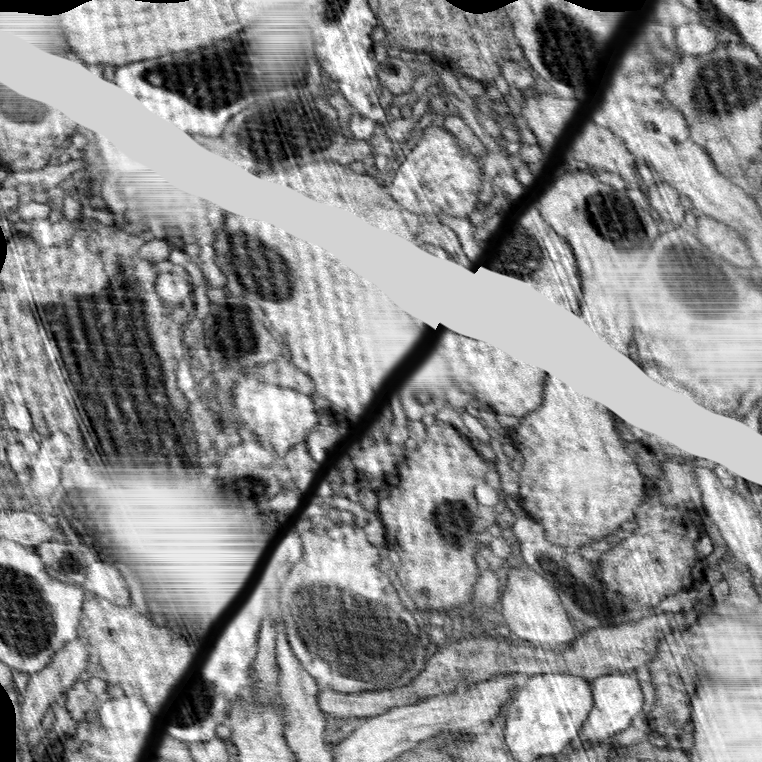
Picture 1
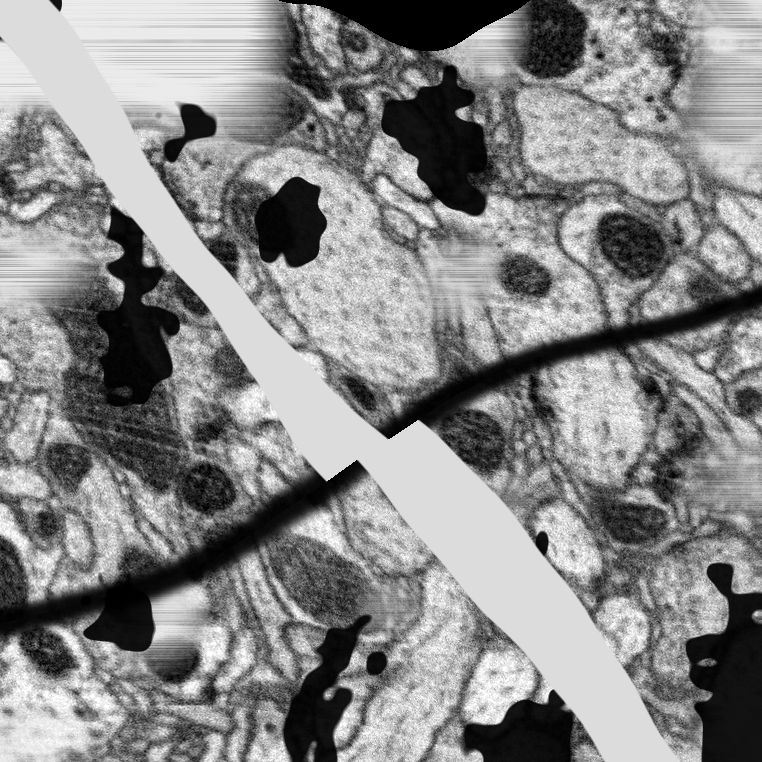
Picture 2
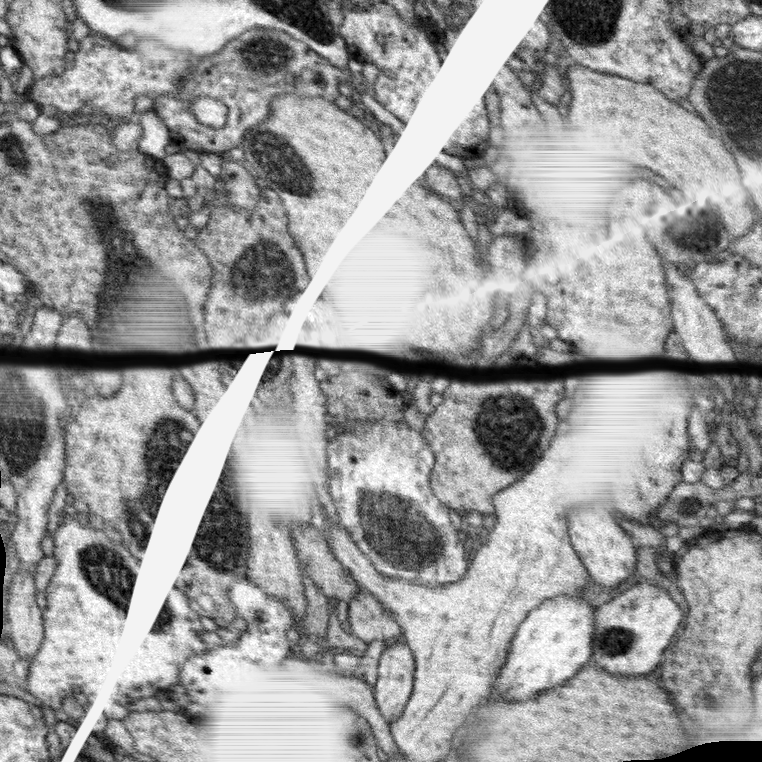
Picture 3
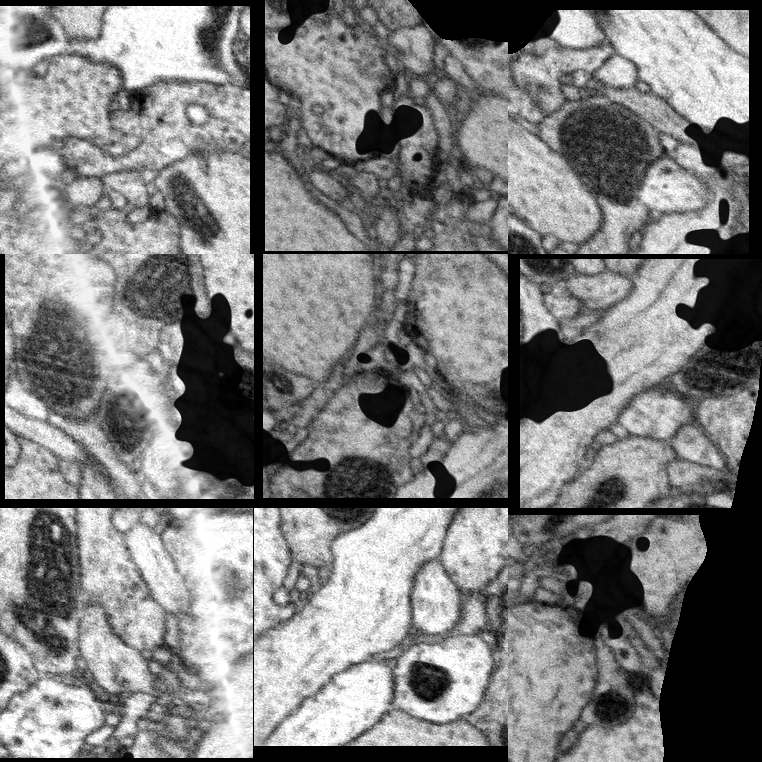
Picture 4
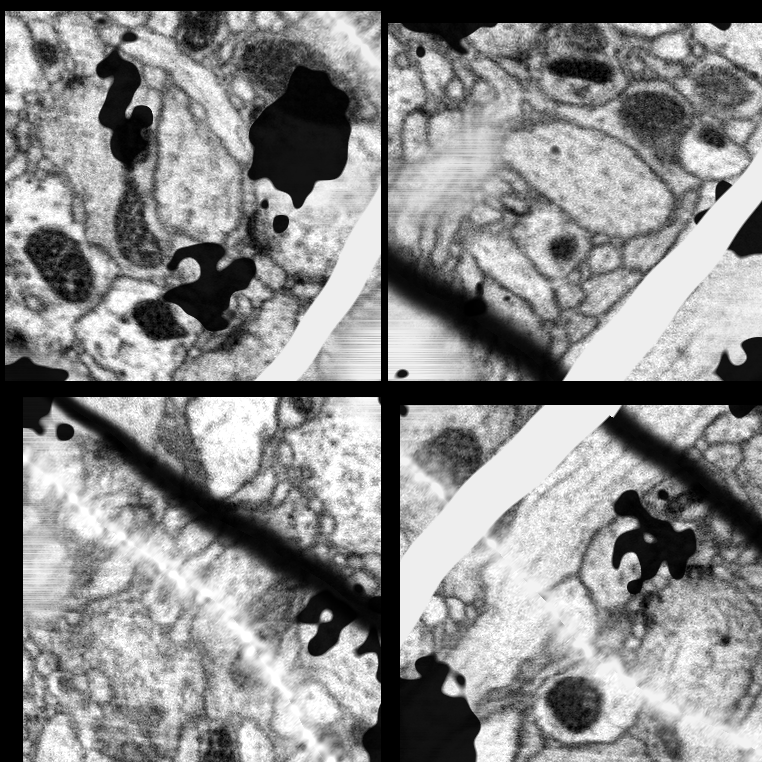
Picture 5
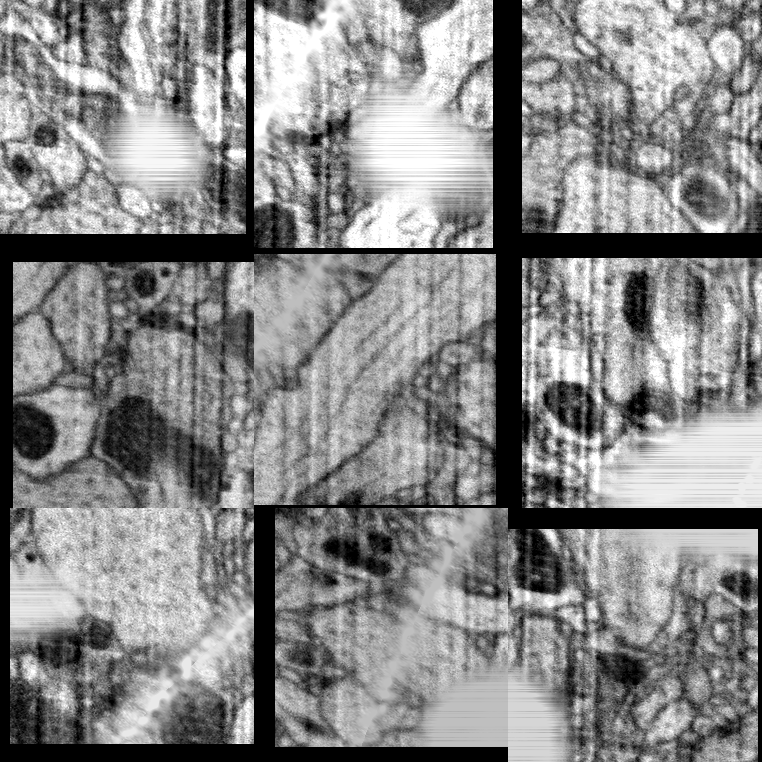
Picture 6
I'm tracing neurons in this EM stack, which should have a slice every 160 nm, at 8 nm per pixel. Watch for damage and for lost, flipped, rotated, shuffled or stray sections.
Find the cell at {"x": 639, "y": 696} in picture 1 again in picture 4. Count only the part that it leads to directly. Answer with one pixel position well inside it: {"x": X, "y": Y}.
{"x": 438, "y": 682}

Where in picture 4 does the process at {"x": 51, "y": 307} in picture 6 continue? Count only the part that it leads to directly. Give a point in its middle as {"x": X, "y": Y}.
{"x": 481, "y": 540}

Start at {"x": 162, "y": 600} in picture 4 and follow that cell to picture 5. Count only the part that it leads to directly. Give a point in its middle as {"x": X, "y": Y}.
{"x": 206, "y": 85}

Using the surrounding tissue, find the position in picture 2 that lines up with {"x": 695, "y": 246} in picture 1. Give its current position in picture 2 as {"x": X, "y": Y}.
{"x": 706, "y": 256}

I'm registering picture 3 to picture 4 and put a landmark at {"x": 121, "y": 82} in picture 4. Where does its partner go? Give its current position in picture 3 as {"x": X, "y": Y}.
{"x": 210, "y": 50}

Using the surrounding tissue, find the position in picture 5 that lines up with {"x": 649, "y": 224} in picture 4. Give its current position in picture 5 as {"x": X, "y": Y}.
{"x": 707, "y": 197}

